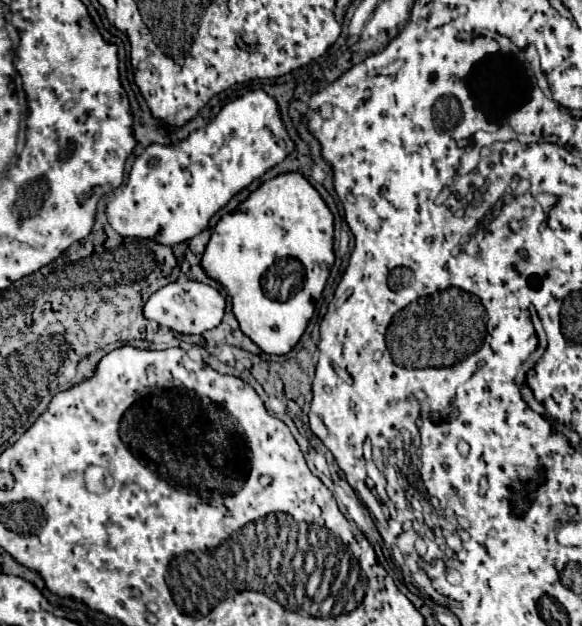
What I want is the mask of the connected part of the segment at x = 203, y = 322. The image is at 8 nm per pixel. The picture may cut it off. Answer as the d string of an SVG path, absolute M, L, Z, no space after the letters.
M191 279L189 281L175 281L173 285L163 287L155 295L151 295L151 299L147 301L143 313L145 313L147 319L157 321L163 327L179 331L183 335L191 335L191 333L197 335L197 333L213 329L221 323L223 313L225 313L225 299L211 285L191 281Z

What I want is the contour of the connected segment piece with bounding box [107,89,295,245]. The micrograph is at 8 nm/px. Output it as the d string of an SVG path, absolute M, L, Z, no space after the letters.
M261 89L249 91L243 97L227 103L219 111L215 121L211 121L207 127L191 133L187 141L183 141L175 147L149 145L135 159L127 185L107 205L109 223L123 237L153 239L163 245L183 243L183 241L199 235L209 225L209 219L221 207L225 207L233 195L237 195L241 189L249 187L255 179L265 175L273 165L281 163L293 151L293 147L295 145L283 125L277 101Z

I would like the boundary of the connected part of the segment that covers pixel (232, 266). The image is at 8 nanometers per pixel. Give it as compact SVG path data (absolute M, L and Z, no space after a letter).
M283 173L265 181L233 213L223 215L213 229L207 253L203 255L203 269L207 275L229 291L241 331L251 337L261 351L271 355L289 353L301 339L309 319L313 317L315 301L323 293L333 263L333 213L301 173Z

